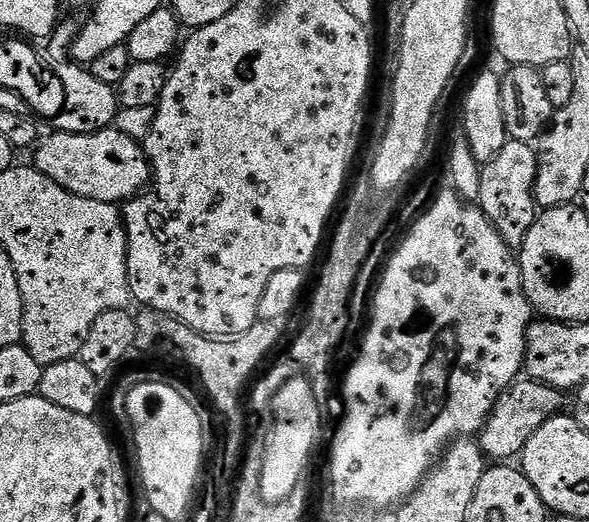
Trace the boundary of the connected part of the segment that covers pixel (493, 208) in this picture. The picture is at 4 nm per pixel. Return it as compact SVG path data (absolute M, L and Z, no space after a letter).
M509 141L494 161L480 169L480 197L478 206L492 222L494 229L506 241L506 245L518 249L526 241L526 233L534 225L538 214L534 197L534 181L538 173L537 148L531 142Z

